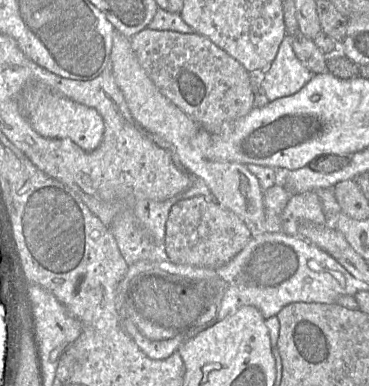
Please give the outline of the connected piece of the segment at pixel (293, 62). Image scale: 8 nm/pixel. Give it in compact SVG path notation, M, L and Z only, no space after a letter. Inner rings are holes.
M285 35L272 64L259 75L259 86L271 102L295 94L313 75L296 57L290 35Z

